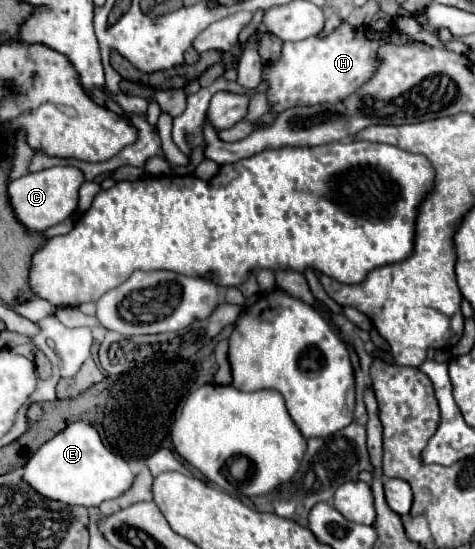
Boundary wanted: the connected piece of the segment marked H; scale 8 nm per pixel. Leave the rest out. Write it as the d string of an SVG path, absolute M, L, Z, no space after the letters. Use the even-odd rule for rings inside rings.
M347 24L339 26L331 36L319 38L311 36L301 42L285 42L281 60L273 66L263 68L263 76L269 80L269 102L273 112L283 112L283 108L303 106L303 104L321 104L331 100L341 100L349 96L375 72L375 48L383 42L407 44L411 42L407 36L391 32L371 32L371 30L355 30ZM323 52L323 54L319 54Z

